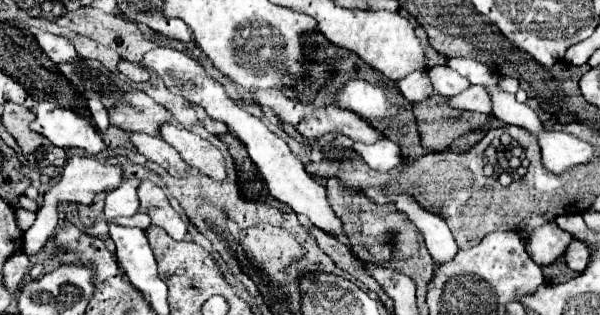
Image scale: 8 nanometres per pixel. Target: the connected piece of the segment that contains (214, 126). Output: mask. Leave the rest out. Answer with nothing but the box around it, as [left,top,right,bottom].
[192,106,228,134]

